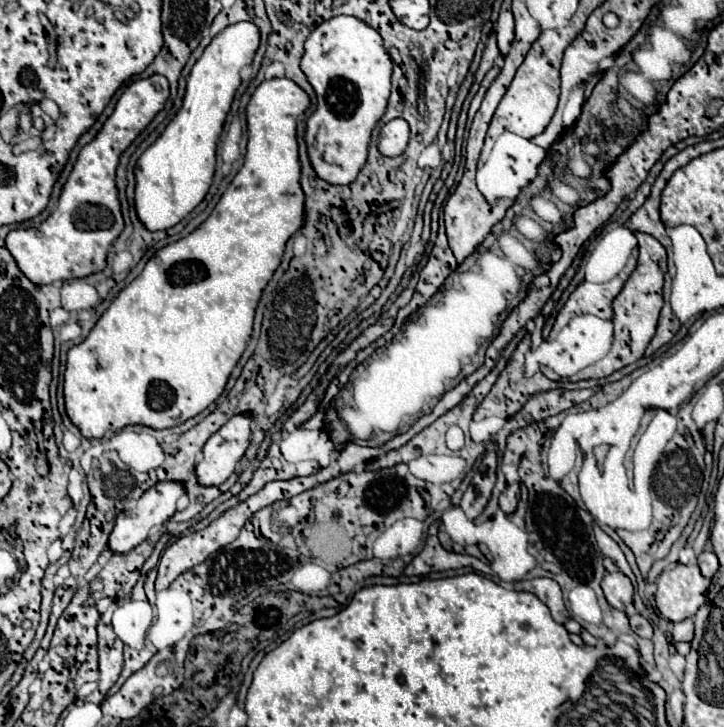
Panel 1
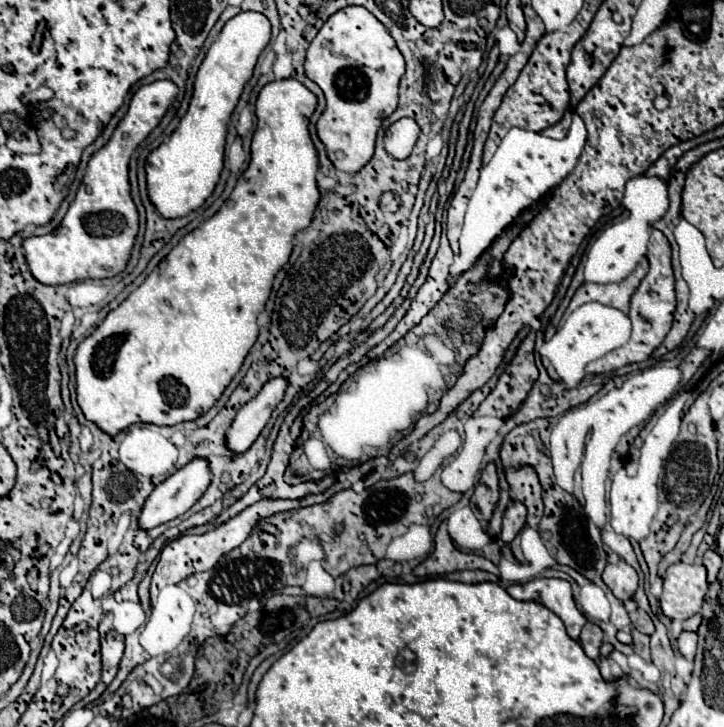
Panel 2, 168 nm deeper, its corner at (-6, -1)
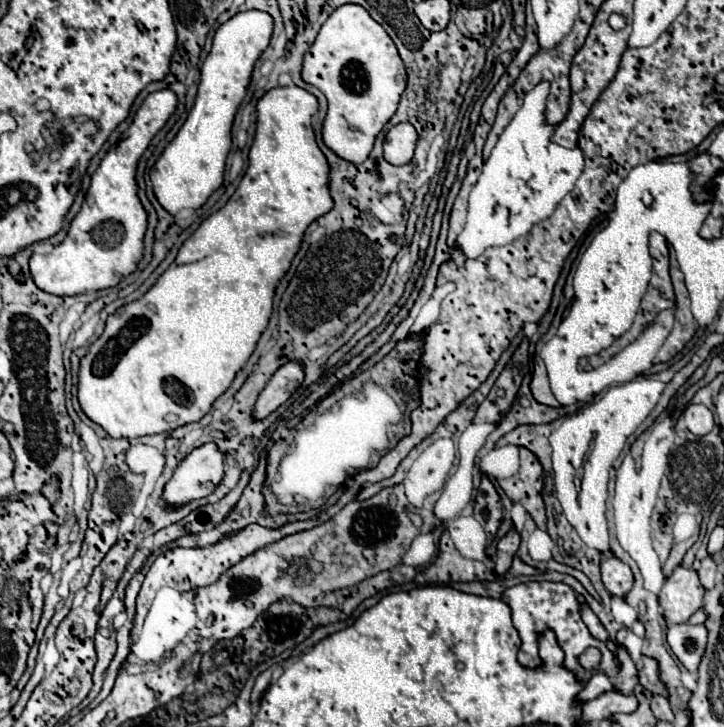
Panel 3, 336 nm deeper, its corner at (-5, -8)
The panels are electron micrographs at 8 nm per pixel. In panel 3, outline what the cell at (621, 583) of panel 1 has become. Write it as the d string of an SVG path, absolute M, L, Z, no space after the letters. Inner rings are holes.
M610 557L602 561L602 583L610 591L610 595L624 597L634 585L634 575L626 563Z

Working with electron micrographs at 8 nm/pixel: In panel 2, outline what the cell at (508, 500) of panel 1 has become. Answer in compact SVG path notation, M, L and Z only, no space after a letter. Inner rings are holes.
M513 502L503 516L503 530L499 538L509 544L525 526L525 516L527 516L527 508L521 502Z

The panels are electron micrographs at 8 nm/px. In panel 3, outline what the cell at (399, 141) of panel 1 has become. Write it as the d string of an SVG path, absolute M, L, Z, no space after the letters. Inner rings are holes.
M398 123L386 133L384 155L392 165L406 165L412 161L416 147L416 129L410 123Z

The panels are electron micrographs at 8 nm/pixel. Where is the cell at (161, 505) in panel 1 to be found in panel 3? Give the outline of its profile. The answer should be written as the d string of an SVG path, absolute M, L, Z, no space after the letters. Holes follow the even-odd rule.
M214 443L194 449L166 483L162 499L166 505L180 509L194 499L208 497L222 481L222 453Z

